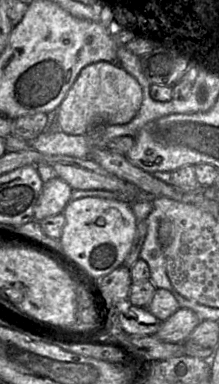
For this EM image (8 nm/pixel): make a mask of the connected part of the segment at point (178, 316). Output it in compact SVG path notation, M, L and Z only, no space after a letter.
M179 308L162 322L155 336L164 342L183 343L200 322L200 318L193 310Z

